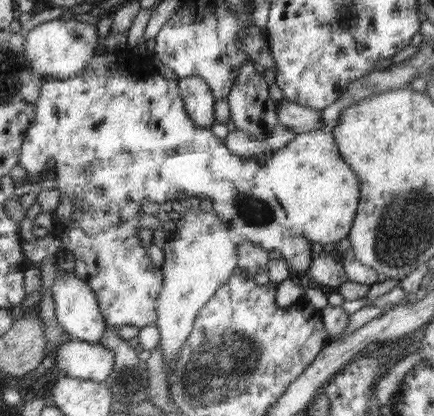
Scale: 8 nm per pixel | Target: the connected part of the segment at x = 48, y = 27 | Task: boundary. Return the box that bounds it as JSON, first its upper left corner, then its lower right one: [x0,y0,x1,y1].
[24,18,98,79]

